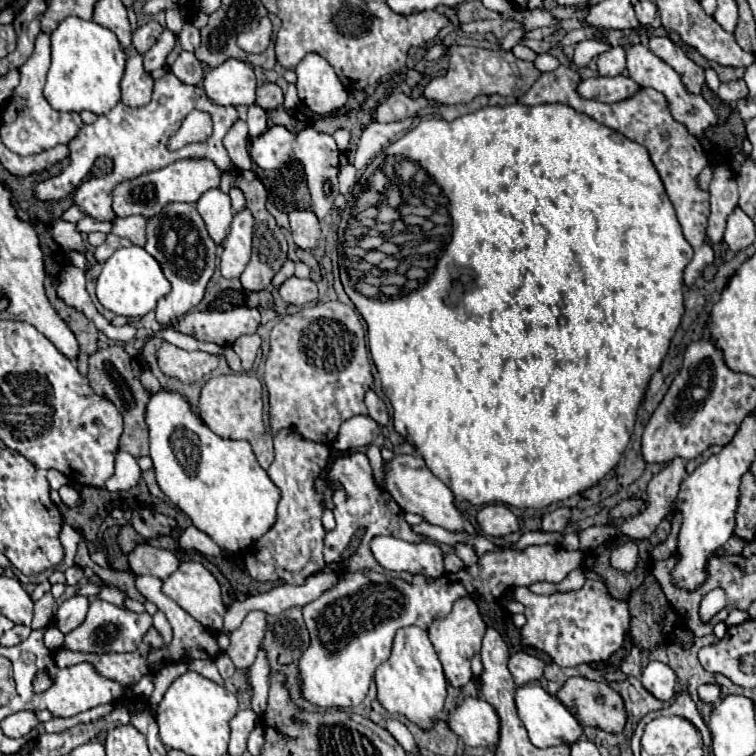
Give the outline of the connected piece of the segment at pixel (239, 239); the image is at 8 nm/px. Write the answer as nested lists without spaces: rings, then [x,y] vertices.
[[[248,208],[234,214],[230,224],[230,232],[224,242],[220,270],[224,278],[238,278],[250,260],[250,246],[252,246],[252,230],[254,230],[254,216]]]

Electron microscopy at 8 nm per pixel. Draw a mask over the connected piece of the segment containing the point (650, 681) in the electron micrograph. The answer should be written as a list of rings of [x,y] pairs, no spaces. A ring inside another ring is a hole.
[[[650,662],[642,672],[644,688],[654,694],[658,700],[670,700],[676,694],[676,674],[664,662]]]

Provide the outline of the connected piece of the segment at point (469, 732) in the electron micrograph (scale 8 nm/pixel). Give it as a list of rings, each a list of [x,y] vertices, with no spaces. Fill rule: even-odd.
[[[464,698],[448,712],[446,724],[466,746],[494,748],[498,744],[500,720],[486,700]]]

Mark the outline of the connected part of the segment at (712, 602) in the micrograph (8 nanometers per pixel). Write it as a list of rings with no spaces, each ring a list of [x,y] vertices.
[[[714,588],[710,590],[704,600],[700,602],[700,618],[702,622],[710,622],[720,610],[728,608],[728,600],[726,600],[726,592],[722,588]]]

